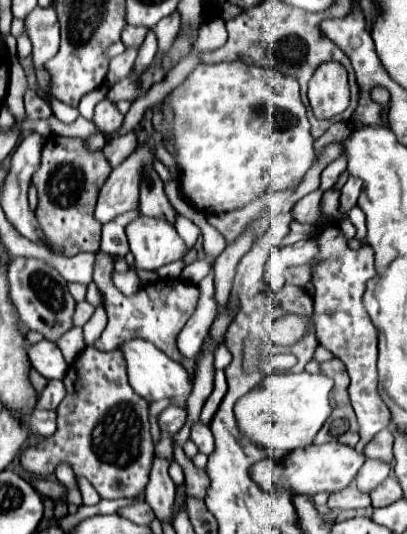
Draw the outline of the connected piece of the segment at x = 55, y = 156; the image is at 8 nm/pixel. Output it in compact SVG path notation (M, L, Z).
M53 135L45 141L41 167L33 175L33 185L39 197L37 217L47 239L51 239L51 243L55 243L65 257L75 257L81 251L99 251L101 223L95 219L93 211L99 187L105 183L109 169L111 165L103 151L95 151L95 155L91 155L91 151L83 147L83 139Z

